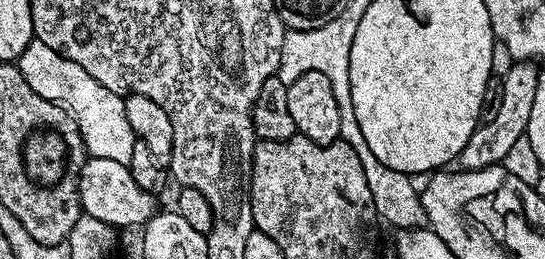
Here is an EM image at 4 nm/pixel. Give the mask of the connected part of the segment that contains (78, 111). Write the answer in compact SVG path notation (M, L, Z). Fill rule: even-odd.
M37 39L30 41L27 48L21 51L17 67L27 84L39 96L65 106L73 114L88 157L116 160L118 164L128 166L138 141L131 124L127 124L125 98L122 95L111 92L111 88L103 88L103 84L99 84L91 72L79 68L79 64L67 60Z

